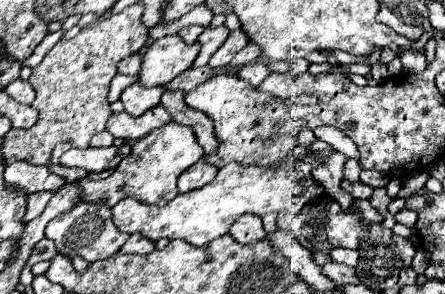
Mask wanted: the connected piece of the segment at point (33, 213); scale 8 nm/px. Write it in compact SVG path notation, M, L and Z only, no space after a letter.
M46 191L46 193L32 193L32 195L28 195L28 217L24 217L24 221L28 223L28 221L36 219L36 217L44 211L46 203L50 201L50 197L52 197L52 191Z

